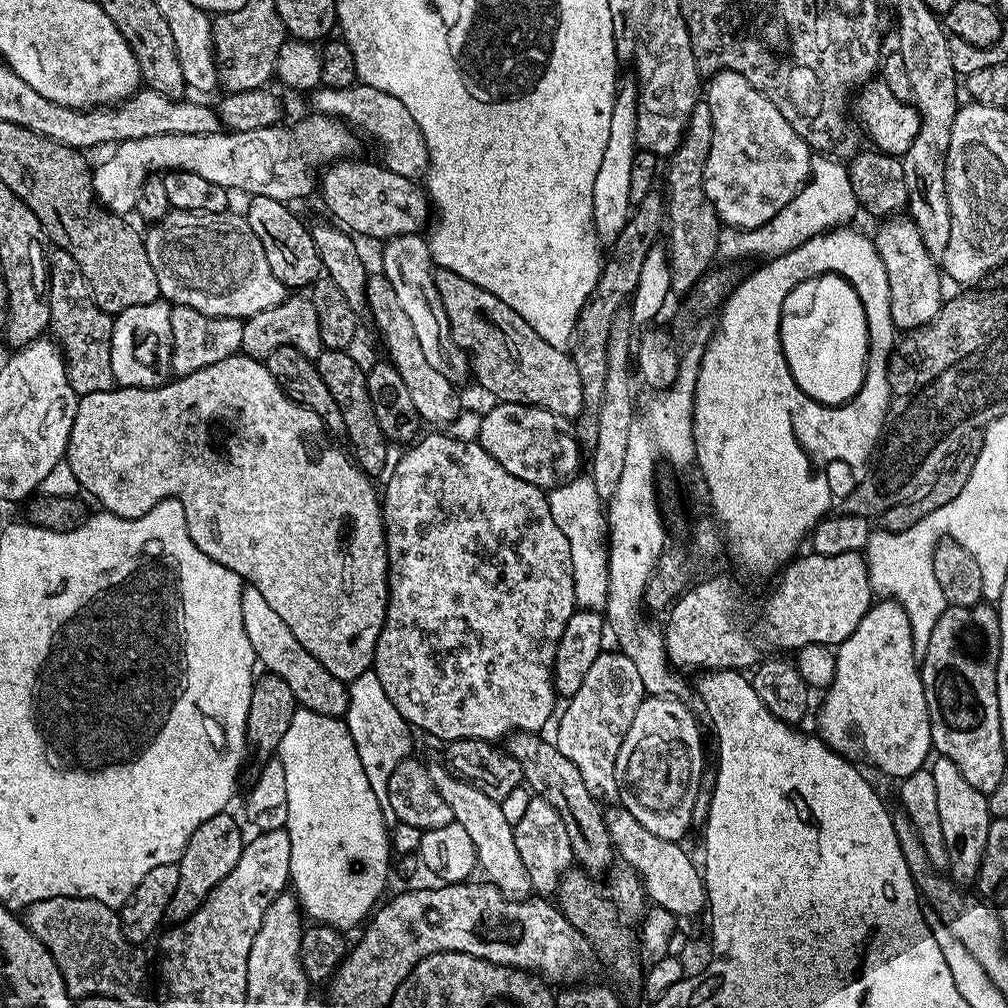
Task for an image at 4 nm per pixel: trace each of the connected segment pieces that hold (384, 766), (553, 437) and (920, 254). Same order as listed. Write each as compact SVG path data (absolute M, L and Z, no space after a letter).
M368 669L349 681L348 704L344 721L354 739L358 758L362 763L366 779L374 791L376 799L384 792L384 802L389 801L389 782L391 774L398 765L411 755L412 735L411 725L398 713L397 707L390 702L389 696L382 689L381 680L373 669Z
M496 402L493 405L488 413L480 416L479 444L498 466L502 466L502 470L510 470L514 478L522 478L522 482L530 482L545 490L551 489L558 480L556 447L560 444L560 436L556 433L557 416L529 404Z
M904 214L885 219L874 235L874 243L886 266L886 278L890 282L890 314L897 330L926 328L940 312L940 280L942 272L937 261L922 246L922 236L914 222Z

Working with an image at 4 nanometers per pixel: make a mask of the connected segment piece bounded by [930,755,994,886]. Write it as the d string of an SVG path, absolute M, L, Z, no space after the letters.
M937 755L931 761L930 771L938 790L938 818L942 818L942 835L946 838L947 875L961 886L975 885L986 850L986 834L990 834L990 822L994 819L988 810L988 796L974 790L958 771L958 766L945 756Z

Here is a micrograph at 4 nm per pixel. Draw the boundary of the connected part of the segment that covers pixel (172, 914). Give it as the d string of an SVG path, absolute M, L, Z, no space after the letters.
M225 810L214 814L214 818L206 818L194 834L190 834L190 842L186 842L186 850L180 855L178 870L178 890L174 890L174 898L168 903L167 919L173 925L182 924L193 916L206 902L206 898L234 870L238 858L242 854L246 843L246 836L240 833L240 824L231 816L231 811Z

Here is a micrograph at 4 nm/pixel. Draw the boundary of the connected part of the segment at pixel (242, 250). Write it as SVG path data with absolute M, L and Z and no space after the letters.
M170 210L164 219L155 221L149 227L152 228L149 232L143 233L146 254L150 258L150 266L154 266L163 299L173 305L185 304L207 316L225 316L235 320L270 310L270 306L282 303L286 298L286 289L278 278L274 278L274 270L270 270L270 262L266 262L262 242L258 242L254 230L250 230L247 219L243 215L235 216L234 212L210 214Z

